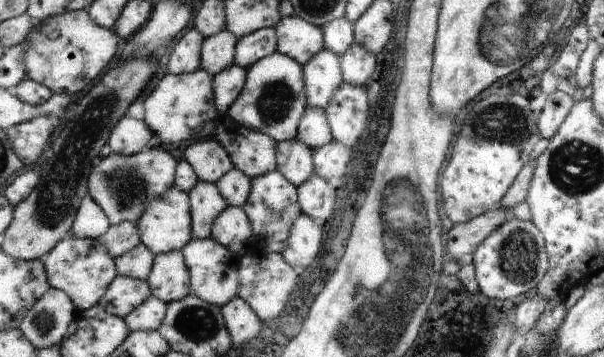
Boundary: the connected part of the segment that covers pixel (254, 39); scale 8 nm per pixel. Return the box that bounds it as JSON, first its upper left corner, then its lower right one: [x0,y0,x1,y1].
[235,27,277,69]

